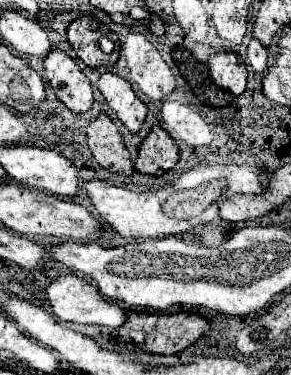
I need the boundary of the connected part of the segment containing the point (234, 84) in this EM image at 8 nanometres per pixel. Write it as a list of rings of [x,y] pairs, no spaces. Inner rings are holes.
[[[218,51],[210,55],[208,63],[218,63],[218,69],[210,69],[214,83],[234,95],[240,95],[246,87],[246,65],[234,51]]]

